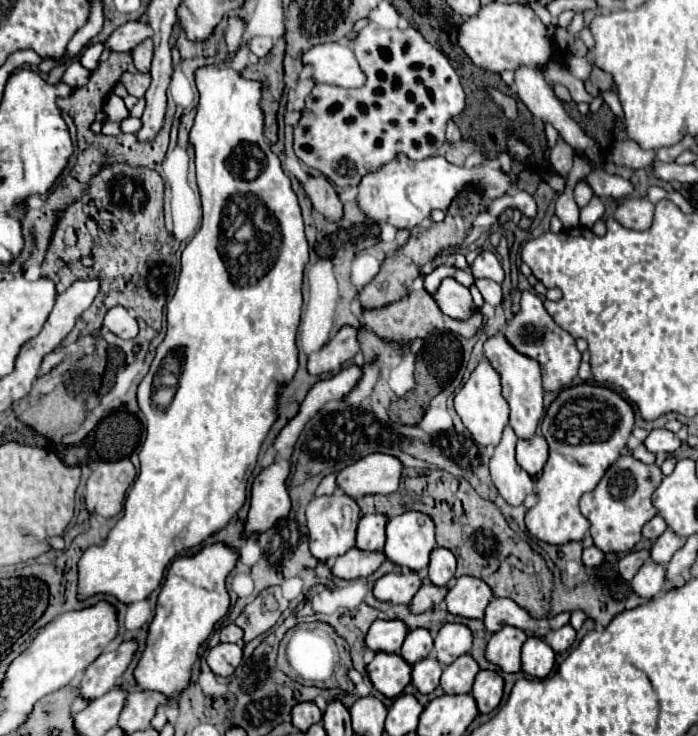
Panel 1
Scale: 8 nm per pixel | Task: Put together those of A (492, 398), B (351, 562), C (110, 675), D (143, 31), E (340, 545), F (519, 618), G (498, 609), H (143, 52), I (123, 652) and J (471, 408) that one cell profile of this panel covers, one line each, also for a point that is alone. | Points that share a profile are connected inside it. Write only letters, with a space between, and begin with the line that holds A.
A J
B
C I
D
E
F G
H

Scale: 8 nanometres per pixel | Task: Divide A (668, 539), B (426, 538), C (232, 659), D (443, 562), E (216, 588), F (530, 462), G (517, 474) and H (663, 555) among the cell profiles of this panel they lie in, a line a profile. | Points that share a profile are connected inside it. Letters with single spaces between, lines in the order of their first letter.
A H
B
C
D
E
F
G

